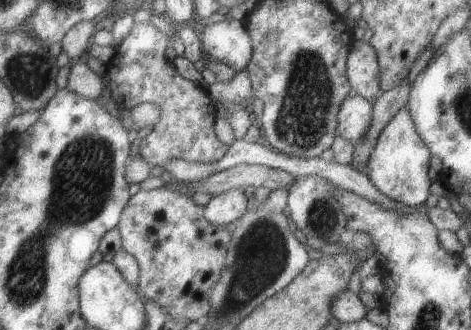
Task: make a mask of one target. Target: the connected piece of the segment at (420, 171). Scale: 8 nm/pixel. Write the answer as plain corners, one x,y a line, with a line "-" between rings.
407,105
400,109
394,119
386,124
384,131
378,136
378,143
374,151
370,153
366,172
370,181
381,191
394,201
406,206
418,206
425,203
430,197
429,165
431,151
422,141

